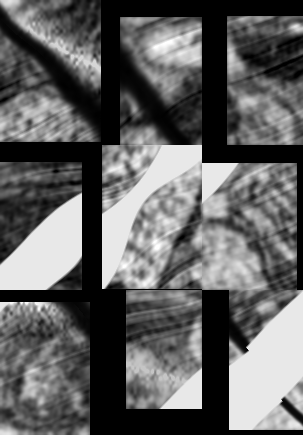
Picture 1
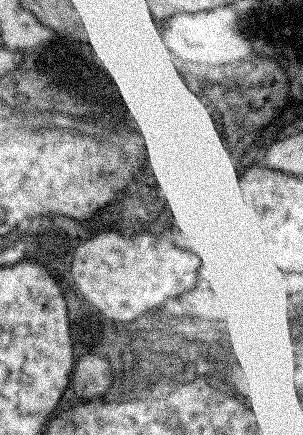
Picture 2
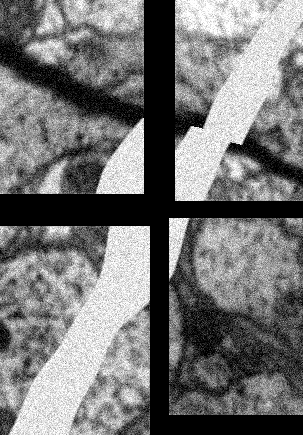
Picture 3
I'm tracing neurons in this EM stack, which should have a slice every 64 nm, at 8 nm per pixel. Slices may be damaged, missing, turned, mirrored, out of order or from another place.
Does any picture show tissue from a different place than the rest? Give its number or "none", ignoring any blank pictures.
none

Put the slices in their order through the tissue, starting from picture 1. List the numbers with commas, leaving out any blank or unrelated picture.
1, 2, 3

